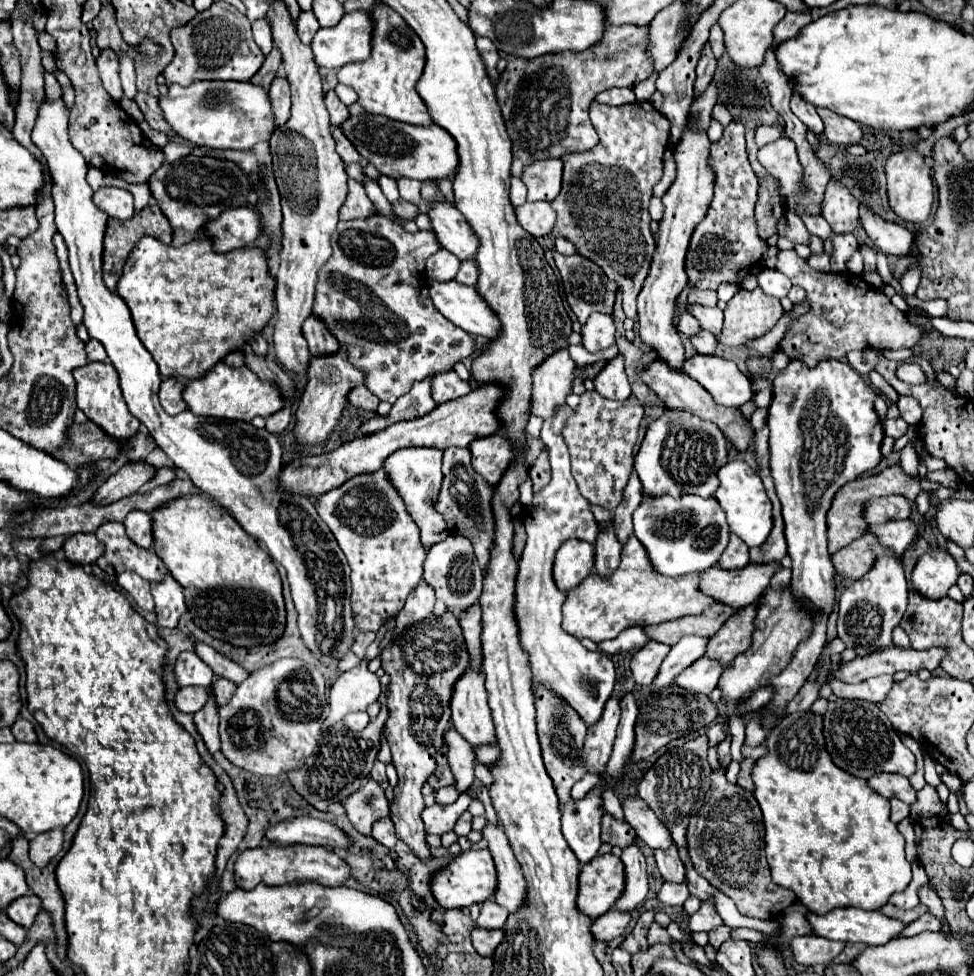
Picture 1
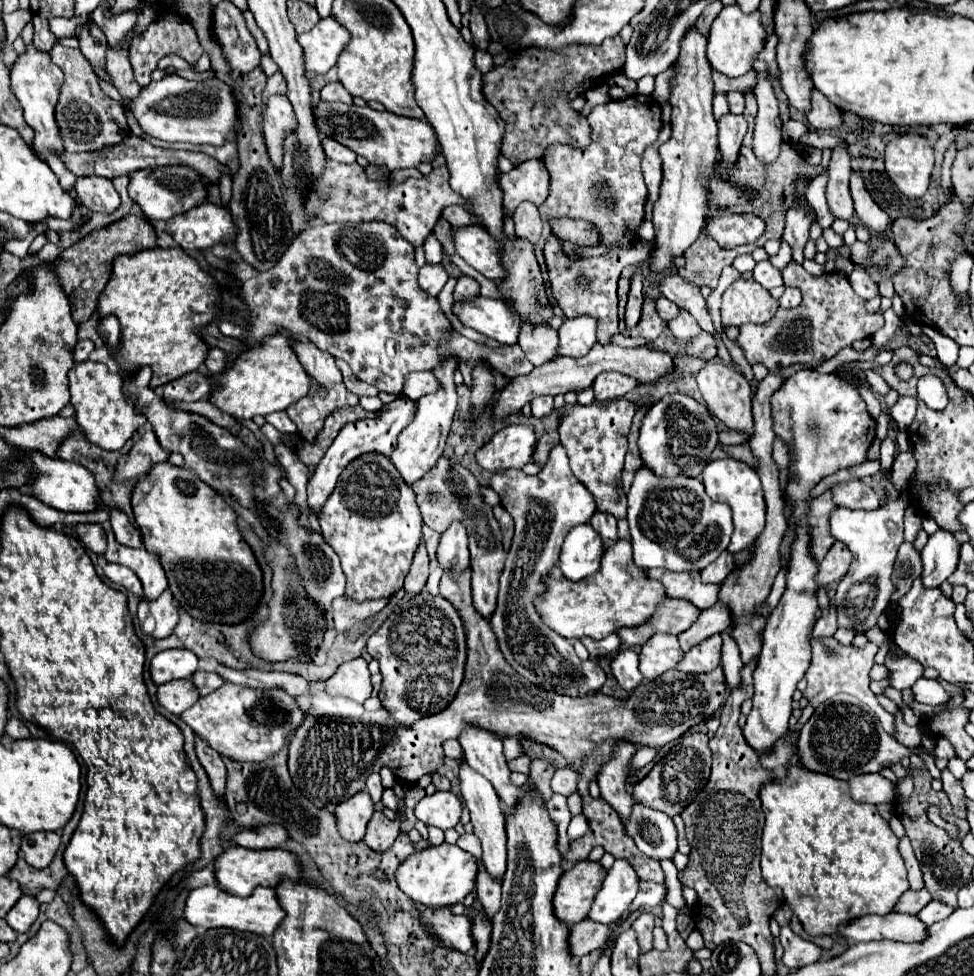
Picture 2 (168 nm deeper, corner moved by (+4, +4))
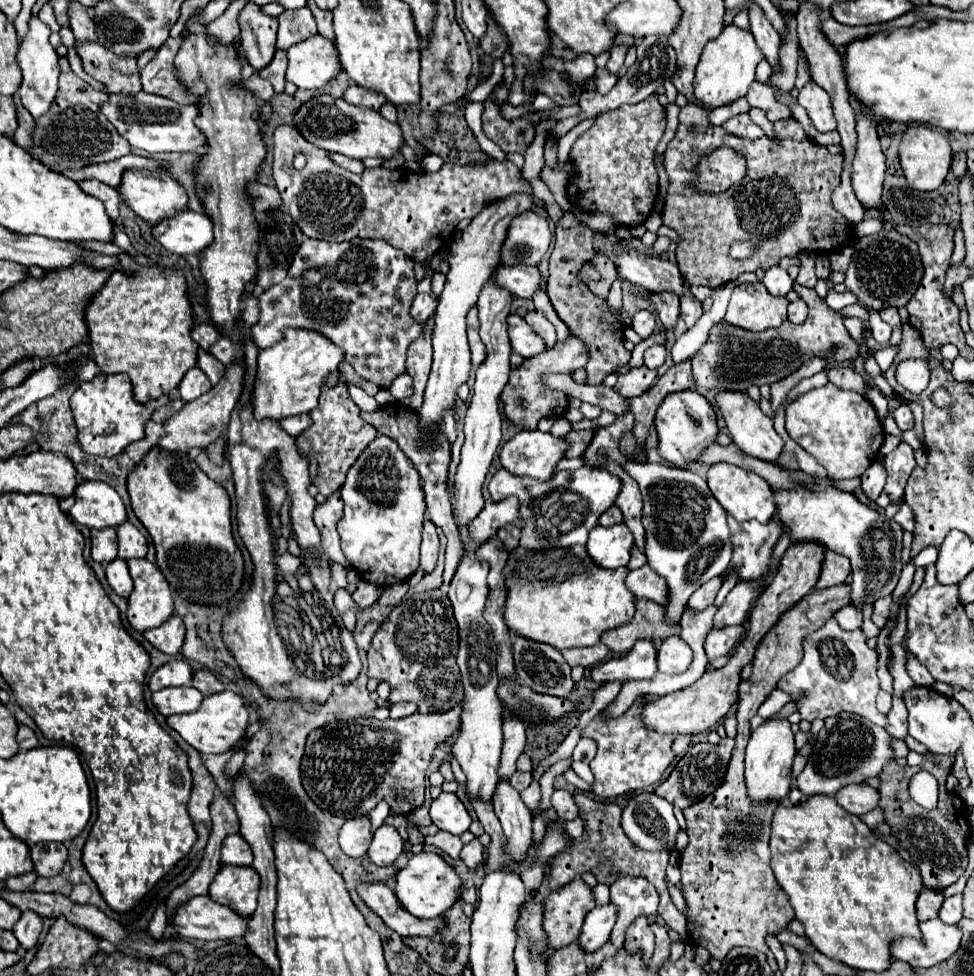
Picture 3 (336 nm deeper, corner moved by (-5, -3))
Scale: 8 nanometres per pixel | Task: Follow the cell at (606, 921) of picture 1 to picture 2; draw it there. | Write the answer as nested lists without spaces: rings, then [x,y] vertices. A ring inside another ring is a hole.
[[[579,921],[569,927],[569,953],[571,957],[583,957],[591,951],[597,951],[605,945],[607,939],[607,925],[595,921]]]

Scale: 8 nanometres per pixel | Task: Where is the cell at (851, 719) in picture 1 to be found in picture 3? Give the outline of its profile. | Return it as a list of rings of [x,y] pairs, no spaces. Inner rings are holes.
[[[840,712],[838,716],[830,716],[824,720],[824,728],[816,736],[812,754],[808,756],[806,768],[796,778],[796,786],[804,792],[804,796],[834,796],[840,788],[848,784],[860,784],[868,778],[878,776],[890,760],[894,760],[892,736],[884,728],[856,714]]]

